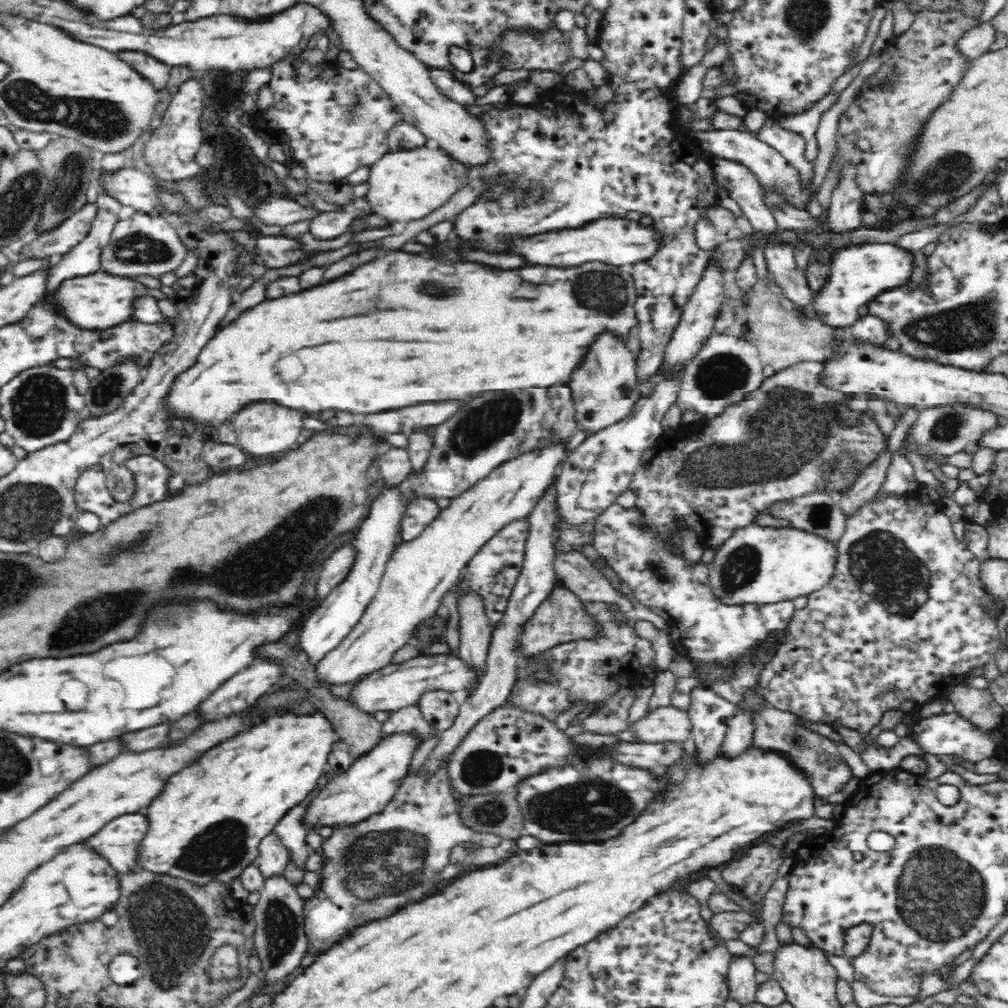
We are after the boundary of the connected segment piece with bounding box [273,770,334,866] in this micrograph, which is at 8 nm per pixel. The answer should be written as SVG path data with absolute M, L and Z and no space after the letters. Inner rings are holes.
M332 770L327 771L325 774L323 773L323 775L316 780L316 786L306 794L304 800L298 802L296 806L284 813L284 816L282 816L273 827L273 831L281 838L282 844L284 844L289 851L290 858L292 858L293 862L298 866L306 860L306 857L311 852L305 842L306 836L310 831L306 823L308 808L310 808L312 800L318 796L319 790L327 784L333 775Z

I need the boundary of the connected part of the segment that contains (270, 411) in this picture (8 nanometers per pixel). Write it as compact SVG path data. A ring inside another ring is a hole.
M264 402L264 404L252 404L242 412L238 412L232 418L232 426L236 428L236 436L243 451L246 450L254 456L268 456L298 446L298 436L302 434L302 420L304 420L304 412L290 410L272 402Z

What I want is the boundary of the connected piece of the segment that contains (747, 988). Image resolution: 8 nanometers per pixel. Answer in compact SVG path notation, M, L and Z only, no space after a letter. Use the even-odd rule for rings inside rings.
M734 957L732 960L729 968L729 997L742 1007L755 1001L756 970L748 957Z

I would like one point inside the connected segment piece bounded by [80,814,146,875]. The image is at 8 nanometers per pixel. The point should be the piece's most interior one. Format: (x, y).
(116, 842)

